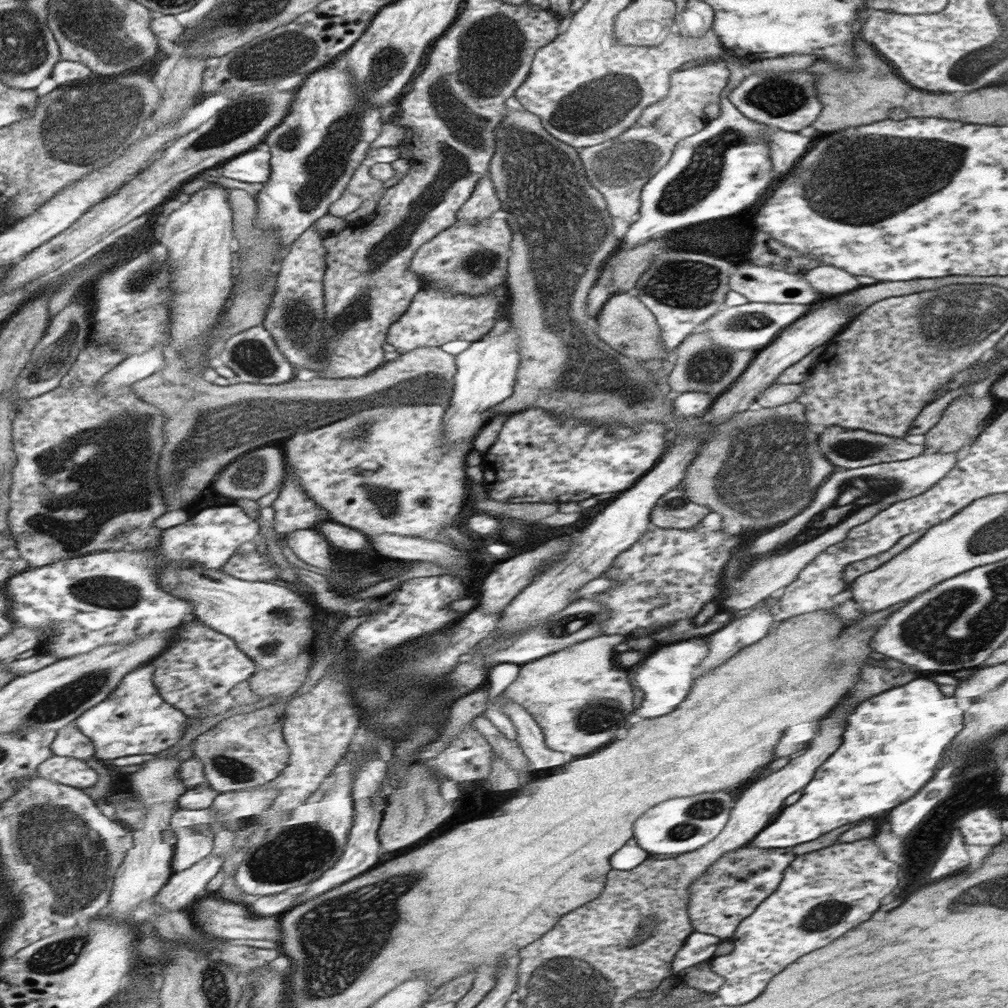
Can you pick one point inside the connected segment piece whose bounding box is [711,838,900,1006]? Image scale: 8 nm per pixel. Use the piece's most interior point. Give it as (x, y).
(824, 894)

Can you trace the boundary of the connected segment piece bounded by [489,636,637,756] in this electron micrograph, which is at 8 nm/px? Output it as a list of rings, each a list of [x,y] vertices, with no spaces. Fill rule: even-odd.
[[[600,636],[596,640],[588,640],[588,644],[576,644],[576,648],[566,648],[564,652],[556,652],[556,656],[548,655],[544,660],[536,660],[536,664],[523,664],[518,678],[490,700],[489,705],[500,707],[502,699],[510,697],[534,716],[548,748],[568,752],[572,756],[592,756],[592,752],[598,752],[600,748],[621,738],[636,719],[636,688],[632,688],[632,672],[620,670],[618,664],[620,652],[616,652],[616,644],[622,640],[624,636]]]

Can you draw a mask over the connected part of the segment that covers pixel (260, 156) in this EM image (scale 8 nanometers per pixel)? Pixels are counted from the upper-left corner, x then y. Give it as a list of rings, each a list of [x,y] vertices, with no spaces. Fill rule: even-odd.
[[[259,147],[226,162],[224,176],[254,184],[267,183],[273,175],[273,152]]]

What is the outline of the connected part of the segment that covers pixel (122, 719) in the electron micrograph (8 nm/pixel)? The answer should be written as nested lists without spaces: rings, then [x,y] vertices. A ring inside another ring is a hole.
[[[150,664],[128,674],[108,699],[78,718],[76,726],[94,741],[97,759],[110,764],[114,758],[160,754],[184,738],[189,716],[163,697],[155,683],[154,668]]]

